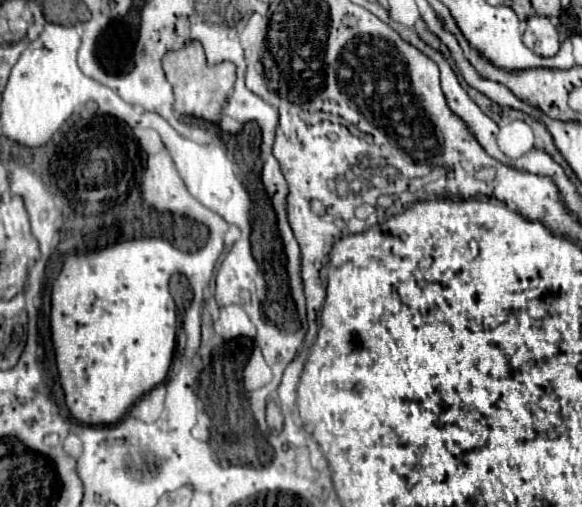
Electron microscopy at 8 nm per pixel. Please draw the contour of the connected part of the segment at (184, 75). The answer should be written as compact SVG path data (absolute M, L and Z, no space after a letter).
M189 42L181 50L171 50L163 58L163 70L175 92L175 112L203 118L217 124L221 118L223 104L235 84L235 66L231 62L221 62L217 66L207 66L205 54L199 42Z

